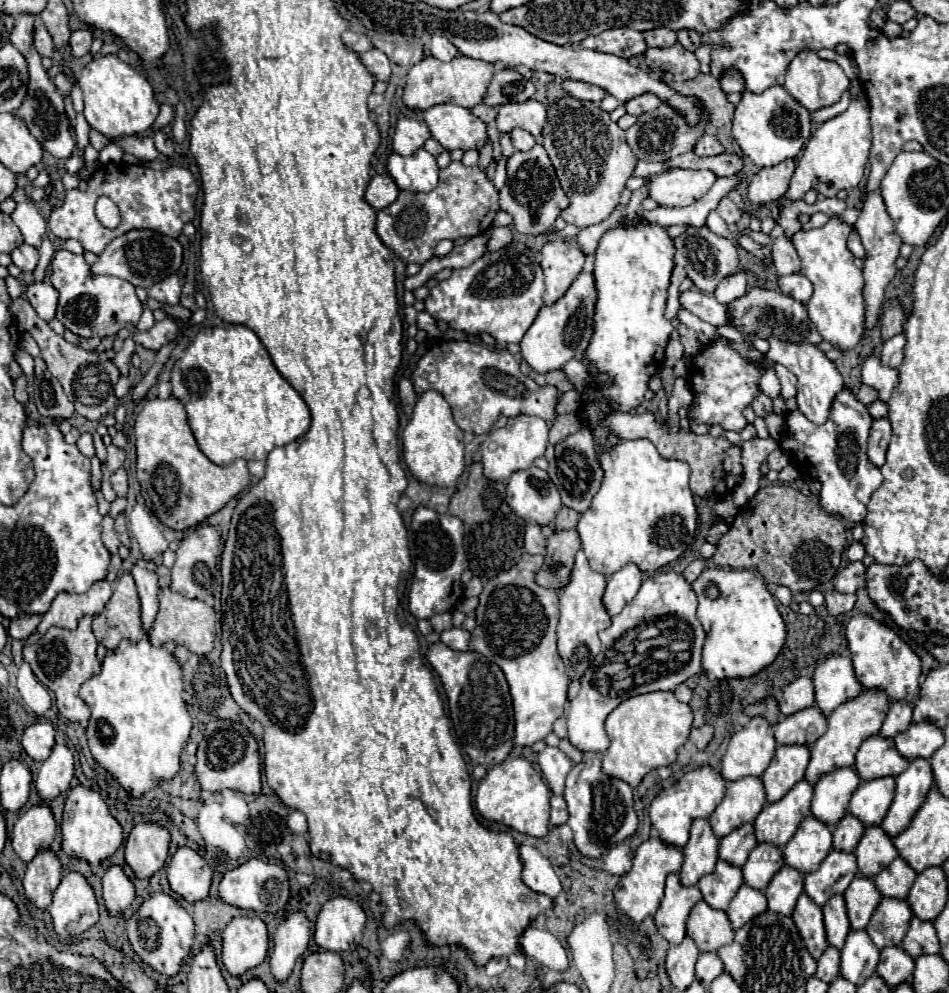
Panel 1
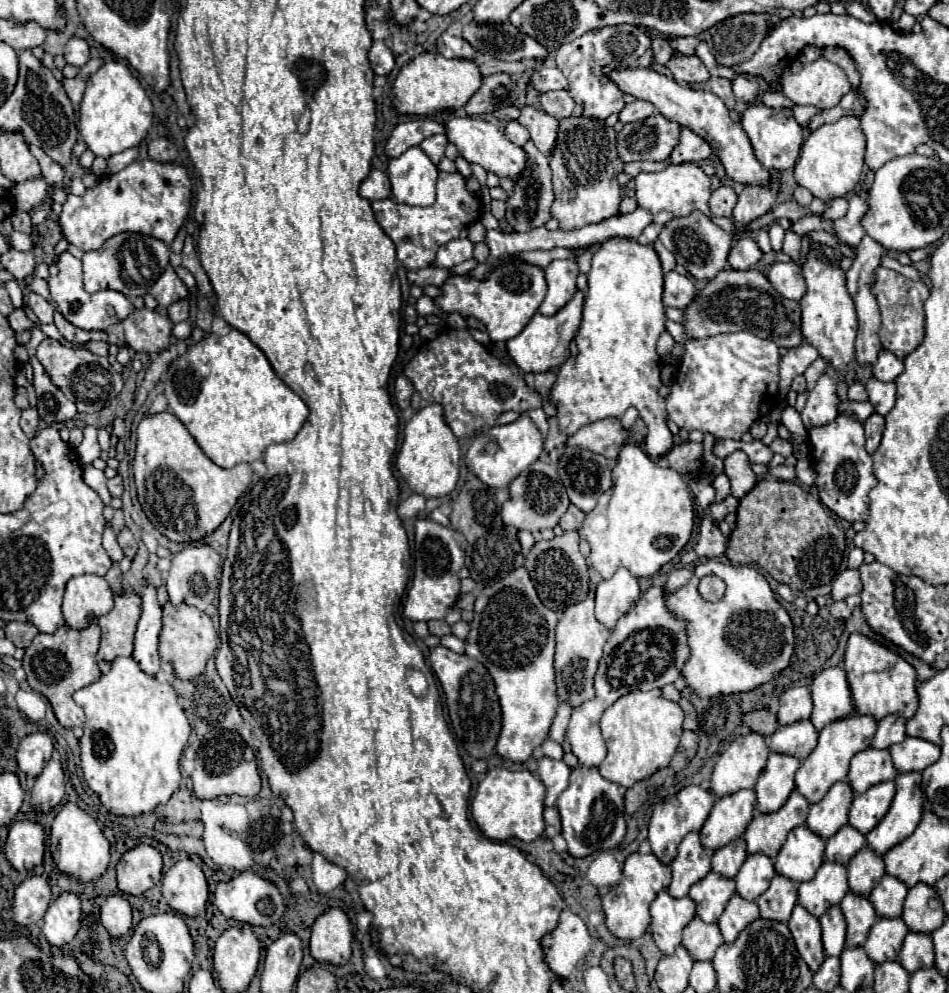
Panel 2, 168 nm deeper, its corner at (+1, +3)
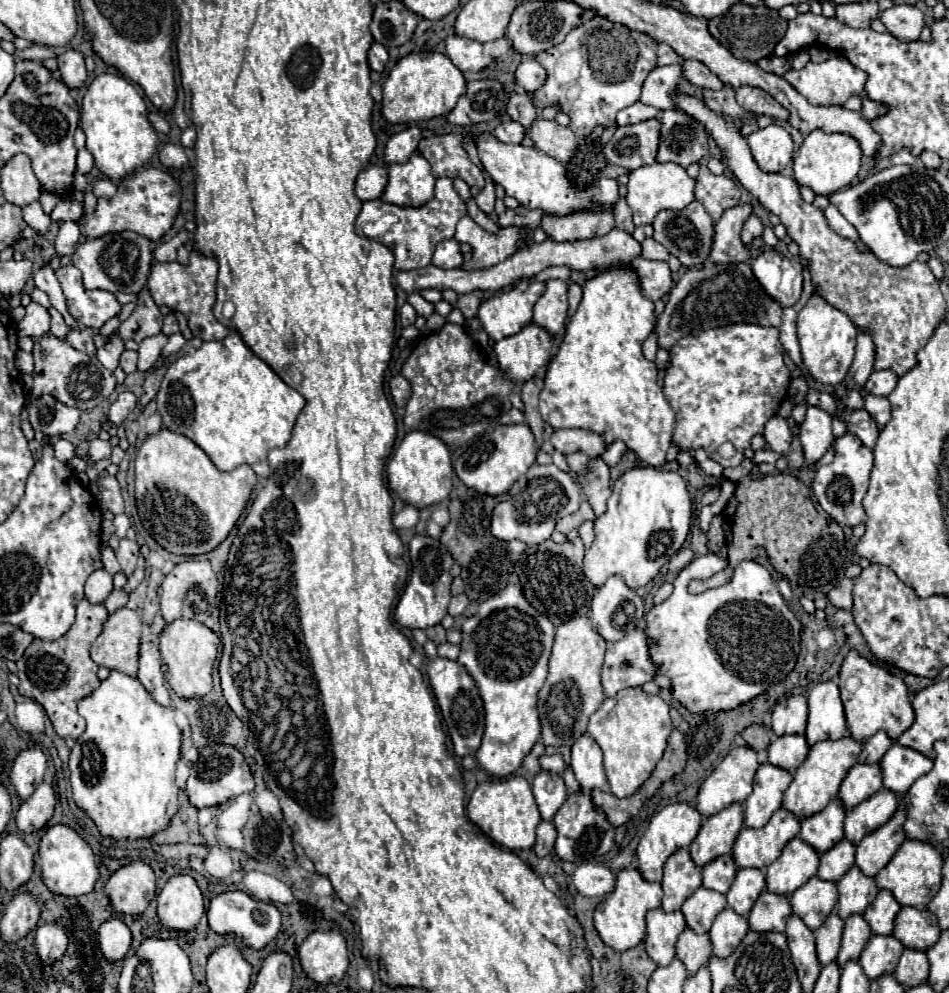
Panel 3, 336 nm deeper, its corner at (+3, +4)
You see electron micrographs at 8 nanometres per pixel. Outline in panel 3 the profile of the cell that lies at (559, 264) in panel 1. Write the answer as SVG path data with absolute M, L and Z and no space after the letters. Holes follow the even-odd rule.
M555 278L547 280L545 284L547 290L535 304L533 322L555 336L561 336L567 318L567 282Z

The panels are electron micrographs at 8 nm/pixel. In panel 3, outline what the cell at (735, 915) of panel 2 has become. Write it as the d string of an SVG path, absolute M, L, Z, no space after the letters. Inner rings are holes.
M725 908L713 922L709 936L713 942L713 954L719 958L729 956L735 946L739 946L739 942L743 940L743 934L747 934L749 930L749 922L747 916L737 914L731 908Z

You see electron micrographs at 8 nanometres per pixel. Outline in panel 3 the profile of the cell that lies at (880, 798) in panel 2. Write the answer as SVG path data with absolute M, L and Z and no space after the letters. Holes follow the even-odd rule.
M883 788L871 798L857 804L853 810L847 812L845 818L845 838L851 838L851 842L859 844L863 836L871 834L871 830L877 830L887 822L893 812L897 810L897 796Z

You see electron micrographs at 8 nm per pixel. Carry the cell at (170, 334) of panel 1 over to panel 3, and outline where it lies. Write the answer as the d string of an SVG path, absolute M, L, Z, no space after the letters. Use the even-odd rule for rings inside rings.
M147 290L139 292L139 298L135 304L137 304L135 312L117 328L119 336L123 340L135 340L135 342L157 336L163 326L163 314L153 302L151 294Z

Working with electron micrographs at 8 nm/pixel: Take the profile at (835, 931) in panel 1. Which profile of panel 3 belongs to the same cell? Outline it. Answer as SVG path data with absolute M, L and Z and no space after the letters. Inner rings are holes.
M837 912L829 914L827 920L815 930L817 940L817 958L825 966L827 962L835 962L841 946L841 934L843 934L843 920Z

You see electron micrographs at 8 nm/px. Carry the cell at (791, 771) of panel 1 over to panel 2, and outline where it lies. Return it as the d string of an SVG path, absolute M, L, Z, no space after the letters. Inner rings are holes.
M771 753L767 759L767 767L759 775L759 781L755 785L755 797L757 797L757 811L777 811L781 803L789 797L789 791L793 791L793 777L799 769L799 759Z

